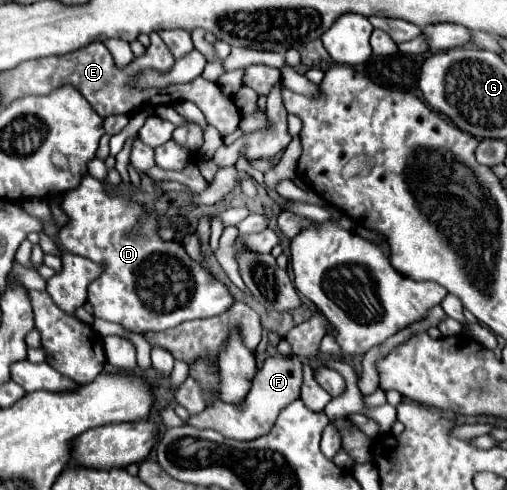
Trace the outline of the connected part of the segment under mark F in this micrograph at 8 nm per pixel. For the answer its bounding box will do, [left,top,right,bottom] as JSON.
[187,356,303,440]

